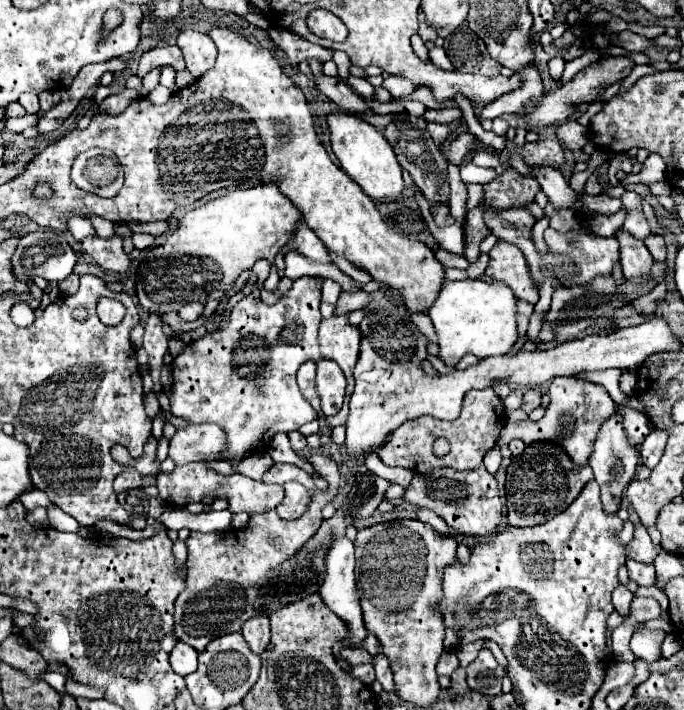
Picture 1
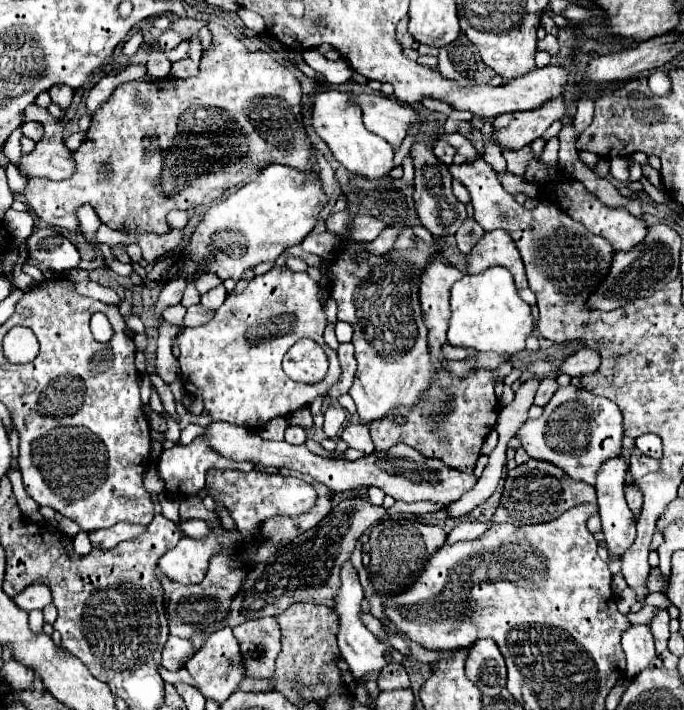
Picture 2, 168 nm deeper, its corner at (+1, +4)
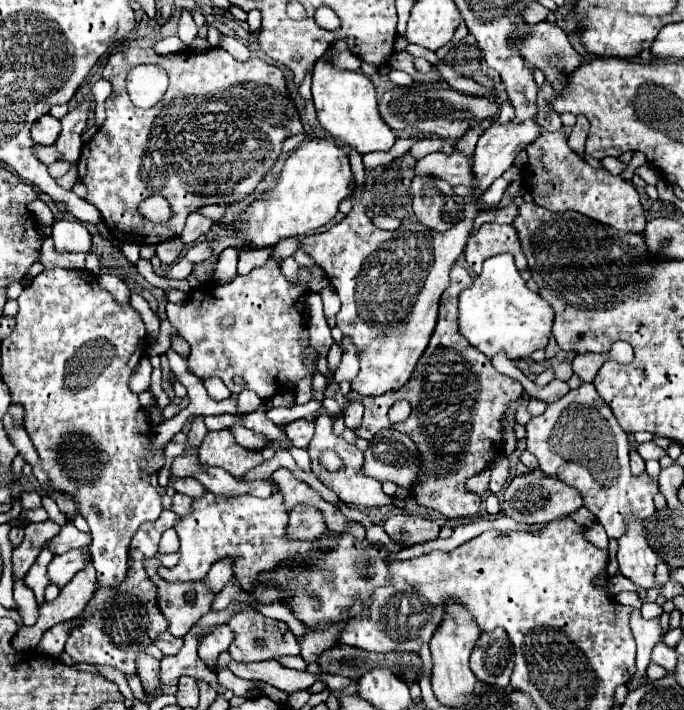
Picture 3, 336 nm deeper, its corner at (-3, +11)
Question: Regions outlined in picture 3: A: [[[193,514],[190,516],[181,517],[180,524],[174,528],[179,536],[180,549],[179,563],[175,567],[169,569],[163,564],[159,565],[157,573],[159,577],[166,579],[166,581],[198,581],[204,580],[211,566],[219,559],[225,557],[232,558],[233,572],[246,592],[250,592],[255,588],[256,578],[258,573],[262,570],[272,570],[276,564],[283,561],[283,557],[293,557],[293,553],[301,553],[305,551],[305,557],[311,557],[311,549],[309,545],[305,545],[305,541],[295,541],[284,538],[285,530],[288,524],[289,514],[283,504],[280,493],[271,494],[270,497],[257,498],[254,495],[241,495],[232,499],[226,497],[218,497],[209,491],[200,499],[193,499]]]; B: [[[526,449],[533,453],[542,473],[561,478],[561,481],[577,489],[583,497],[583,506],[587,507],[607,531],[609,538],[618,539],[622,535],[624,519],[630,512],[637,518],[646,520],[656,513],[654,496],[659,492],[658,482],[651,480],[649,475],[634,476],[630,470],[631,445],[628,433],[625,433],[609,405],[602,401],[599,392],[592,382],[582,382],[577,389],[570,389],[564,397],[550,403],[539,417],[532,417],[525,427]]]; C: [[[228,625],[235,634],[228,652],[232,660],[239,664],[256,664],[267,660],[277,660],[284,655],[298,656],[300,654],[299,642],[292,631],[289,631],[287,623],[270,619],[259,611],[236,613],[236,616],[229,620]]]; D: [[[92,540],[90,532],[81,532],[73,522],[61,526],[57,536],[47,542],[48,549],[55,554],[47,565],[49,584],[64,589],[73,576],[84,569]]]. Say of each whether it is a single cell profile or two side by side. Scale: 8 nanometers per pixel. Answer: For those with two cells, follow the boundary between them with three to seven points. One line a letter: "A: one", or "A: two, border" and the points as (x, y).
A: one
B: one
C: one
D: two, border (87, 546), (72, 548), (55, 555)

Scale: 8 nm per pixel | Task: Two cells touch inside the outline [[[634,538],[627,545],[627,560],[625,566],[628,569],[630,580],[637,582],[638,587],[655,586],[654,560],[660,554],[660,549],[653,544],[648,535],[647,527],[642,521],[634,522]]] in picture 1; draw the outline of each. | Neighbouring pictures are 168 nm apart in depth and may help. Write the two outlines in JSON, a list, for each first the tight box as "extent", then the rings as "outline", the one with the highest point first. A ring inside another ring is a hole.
[{"extent":[627,520,661,565],"outline":[[[641,520],[634,522],[634,525],[634,538],[627,545],[627,559],[654,565],[654,560],[660,554],[661,548],[657,548],[653,544],[650,535],[648,535],[647,527],[643,526]]]},{"extent":[625,559,655,587],"outline":[[[627,559],[625,566],[628,569],[628,575],[630,575],[629,579],[637,582],[638,587],[655,586],[655,568],[653,565]]]}]

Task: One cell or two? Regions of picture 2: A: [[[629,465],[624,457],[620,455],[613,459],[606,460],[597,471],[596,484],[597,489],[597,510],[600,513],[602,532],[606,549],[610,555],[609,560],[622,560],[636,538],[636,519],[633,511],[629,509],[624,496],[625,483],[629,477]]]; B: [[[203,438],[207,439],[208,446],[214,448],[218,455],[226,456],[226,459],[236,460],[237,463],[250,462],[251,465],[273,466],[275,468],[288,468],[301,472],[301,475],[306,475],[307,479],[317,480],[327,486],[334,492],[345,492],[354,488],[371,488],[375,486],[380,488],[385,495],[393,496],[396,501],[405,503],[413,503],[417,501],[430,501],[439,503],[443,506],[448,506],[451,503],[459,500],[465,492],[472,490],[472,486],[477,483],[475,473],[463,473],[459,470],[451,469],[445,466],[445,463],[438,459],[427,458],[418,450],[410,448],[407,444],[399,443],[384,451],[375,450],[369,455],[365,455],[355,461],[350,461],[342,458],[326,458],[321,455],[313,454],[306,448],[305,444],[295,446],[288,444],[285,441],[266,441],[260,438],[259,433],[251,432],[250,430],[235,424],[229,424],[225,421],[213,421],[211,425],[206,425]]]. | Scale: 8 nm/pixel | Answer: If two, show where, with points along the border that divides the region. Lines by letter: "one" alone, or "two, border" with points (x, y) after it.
A: one
B: one

